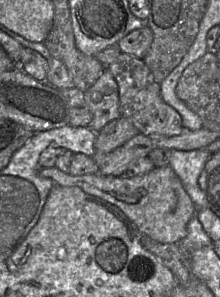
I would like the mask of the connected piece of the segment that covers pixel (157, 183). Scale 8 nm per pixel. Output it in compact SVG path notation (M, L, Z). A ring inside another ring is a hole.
M170 166L155 167L149 173L133 177L101 174L73 176L55 167L41 168L39 175L51 179L55 185L76 186L106 201L127 219L141 237L159 243L178 244L186 236L187 224L197 212L196 205Z

